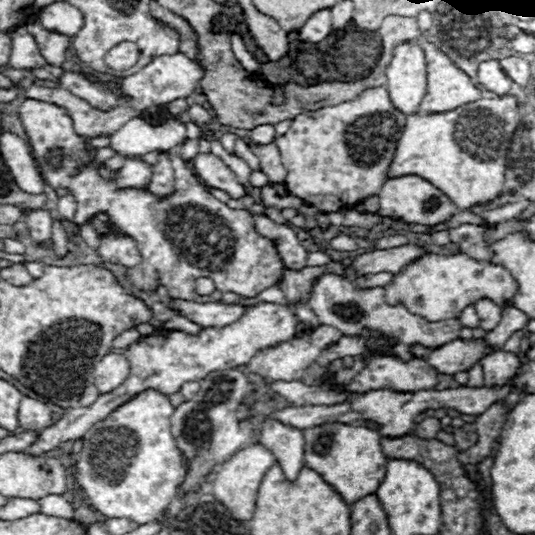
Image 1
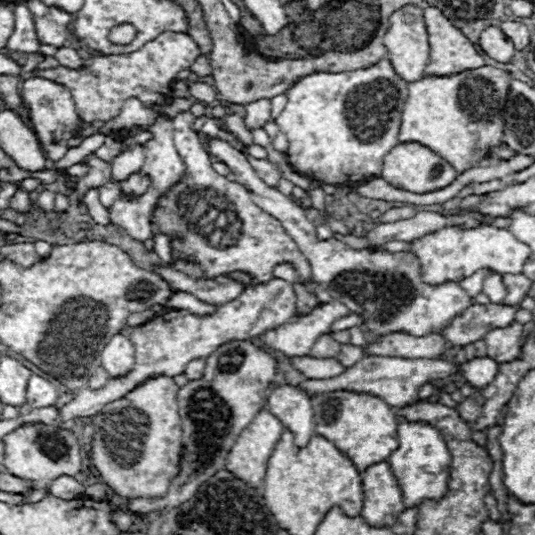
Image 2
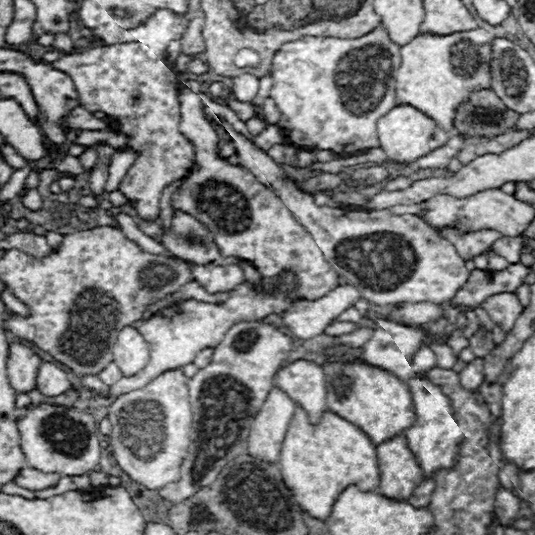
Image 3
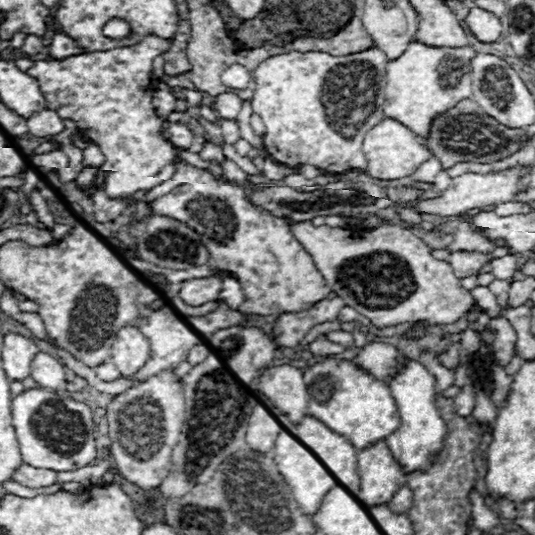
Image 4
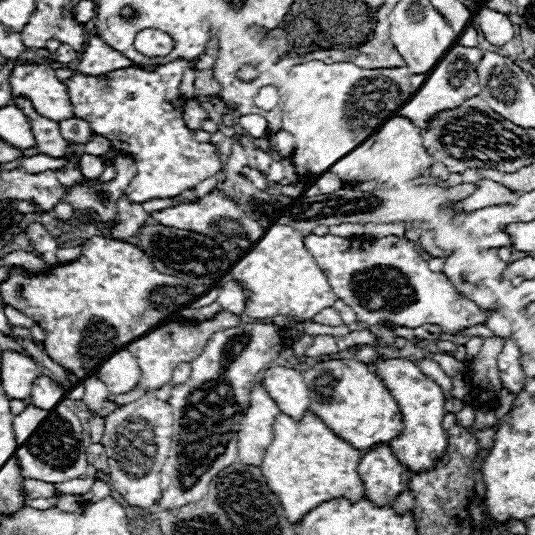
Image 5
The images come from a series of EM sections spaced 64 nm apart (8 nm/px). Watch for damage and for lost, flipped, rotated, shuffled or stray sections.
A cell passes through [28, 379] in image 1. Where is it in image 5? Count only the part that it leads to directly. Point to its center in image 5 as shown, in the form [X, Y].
[95, 313]

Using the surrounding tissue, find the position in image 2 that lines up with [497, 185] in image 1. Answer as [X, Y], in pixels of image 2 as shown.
[500, 153]

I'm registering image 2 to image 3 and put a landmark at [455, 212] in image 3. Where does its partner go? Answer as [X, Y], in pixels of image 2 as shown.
[458, 247]

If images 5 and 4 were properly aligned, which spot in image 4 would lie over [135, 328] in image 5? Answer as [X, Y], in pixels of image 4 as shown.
[135, 297]

